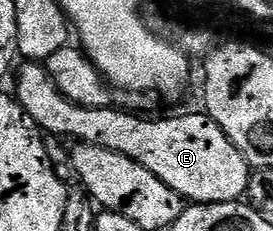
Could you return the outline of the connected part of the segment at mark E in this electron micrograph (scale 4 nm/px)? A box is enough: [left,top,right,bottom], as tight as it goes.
[16,62,252,204]

